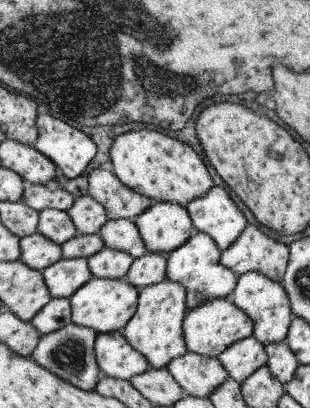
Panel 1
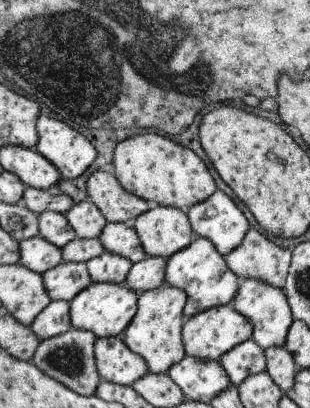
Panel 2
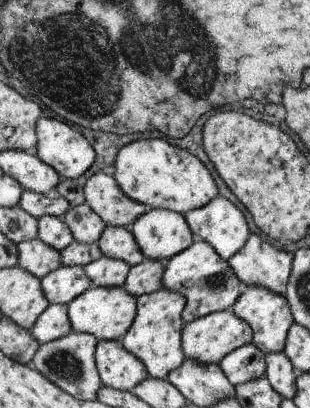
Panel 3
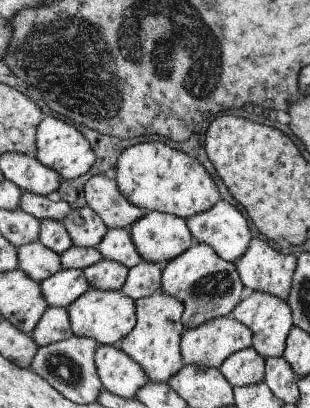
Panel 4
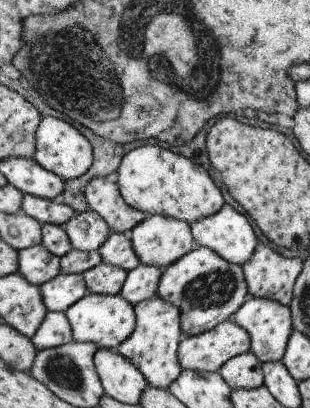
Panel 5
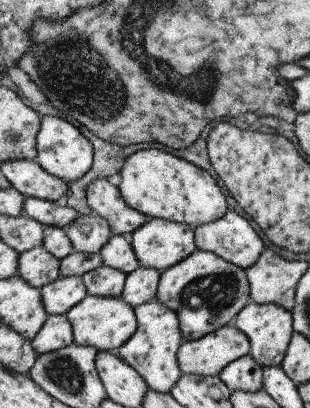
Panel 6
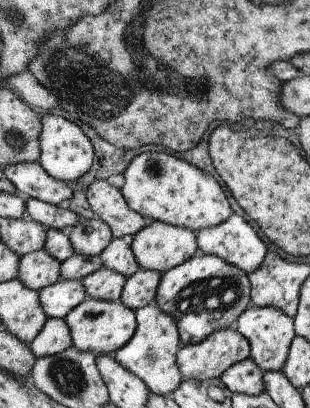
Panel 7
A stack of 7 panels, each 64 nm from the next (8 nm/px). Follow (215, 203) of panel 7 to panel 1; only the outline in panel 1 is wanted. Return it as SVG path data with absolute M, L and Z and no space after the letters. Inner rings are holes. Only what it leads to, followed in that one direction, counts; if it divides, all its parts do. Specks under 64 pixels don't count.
M135 130L117 136L109 158L119 182L157 204L177 204L185 208L211 190L211 178L199 156L179 140L155 130Z

